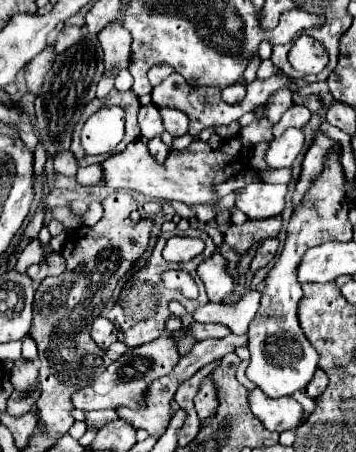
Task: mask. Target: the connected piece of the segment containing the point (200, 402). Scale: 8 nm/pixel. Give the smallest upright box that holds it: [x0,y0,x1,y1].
[195,374,217,424]

